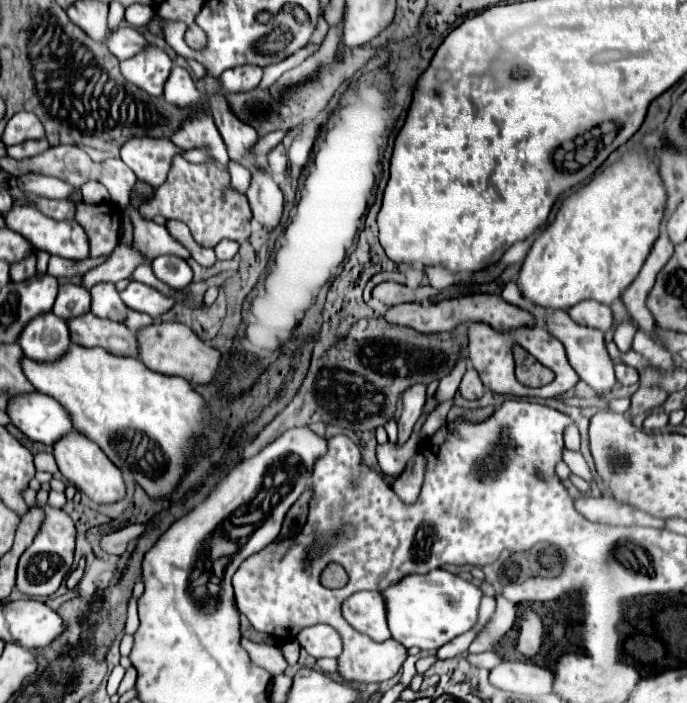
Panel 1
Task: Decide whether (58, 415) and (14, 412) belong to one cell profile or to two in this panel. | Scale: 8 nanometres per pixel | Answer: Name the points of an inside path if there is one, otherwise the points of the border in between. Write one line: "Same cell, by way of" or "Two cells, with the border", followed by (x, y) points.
Same cell, by way of (39, 407)

